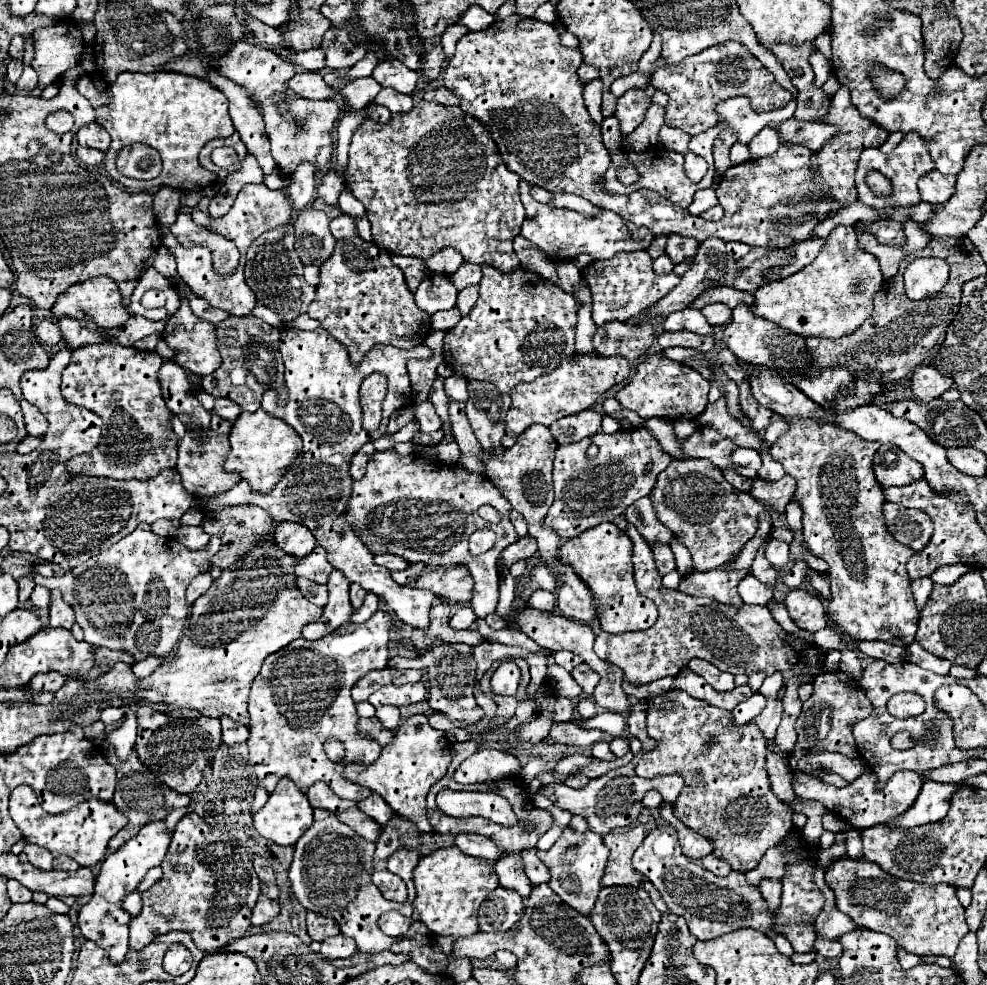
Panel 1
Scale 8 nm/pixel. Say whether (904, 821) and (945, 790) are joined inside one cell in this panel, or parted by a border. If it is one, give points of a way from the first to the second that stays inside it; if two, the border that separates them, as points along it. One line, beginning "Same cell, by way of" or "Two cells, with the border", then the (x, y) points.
Same cell, by way of (922, 806)

